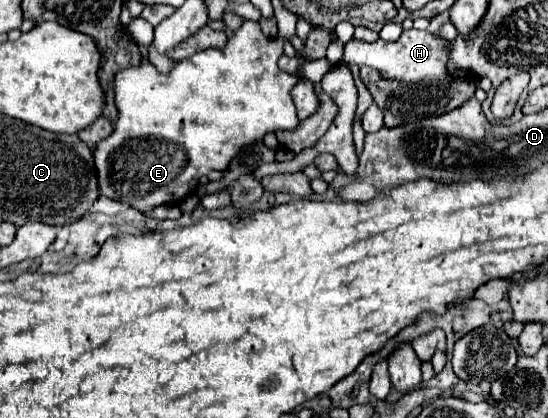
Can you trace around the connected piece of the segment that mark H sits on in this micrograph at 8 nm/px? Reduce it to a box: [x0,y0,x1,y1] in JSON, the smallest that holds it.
[343,30,455,82]

